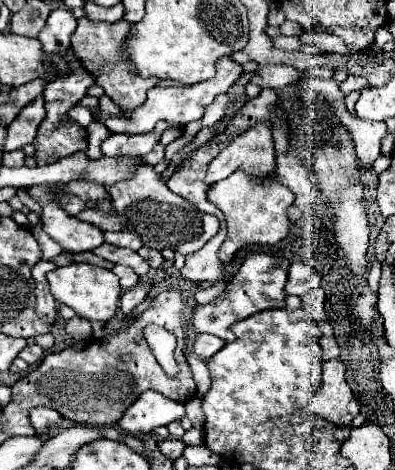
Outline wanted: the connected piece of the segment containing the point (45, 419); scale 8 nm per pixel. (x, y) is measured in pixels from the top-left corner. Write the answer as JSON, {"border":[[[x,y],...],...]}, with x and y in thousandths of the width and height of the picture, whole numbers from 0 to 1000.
{"border":[[[101,864],[101,868],[76,872],[76,898],[81,898],[91,923],[122,919],[132,906],[147,902],[147,894],[152,894],[152,881],[142,872],[132,872],[132,868]]]}

